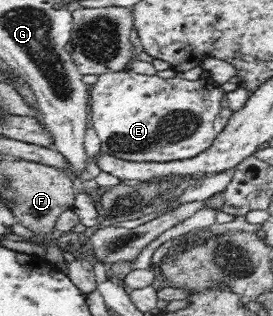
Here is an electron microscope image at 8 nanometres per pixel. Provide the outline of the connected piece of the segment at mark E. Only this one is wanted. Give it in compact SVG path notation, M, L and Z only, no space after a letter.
M132 70L109 71L98 75L97 82L89 87L89 91L92 128L100 138L101 153L131 162L171 162L201 154L217 138L214 122L222 109L223 89L211 75L185 80L177 76L168 79L158 75L145 76Z

